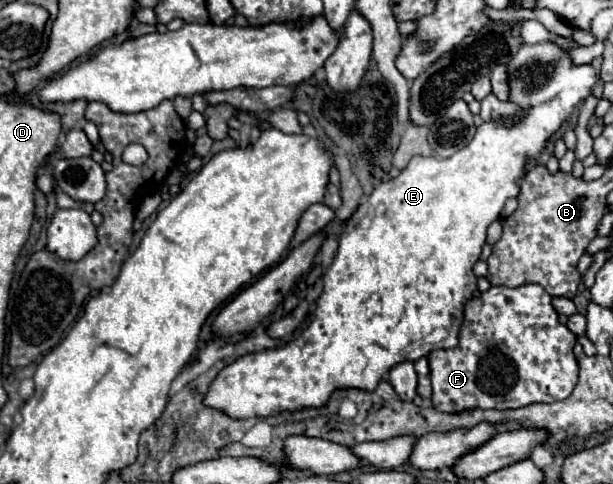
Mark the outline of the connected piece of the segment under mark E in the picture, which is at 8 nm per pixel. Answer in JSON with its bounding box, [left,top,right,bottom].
[204,41,596,419]

